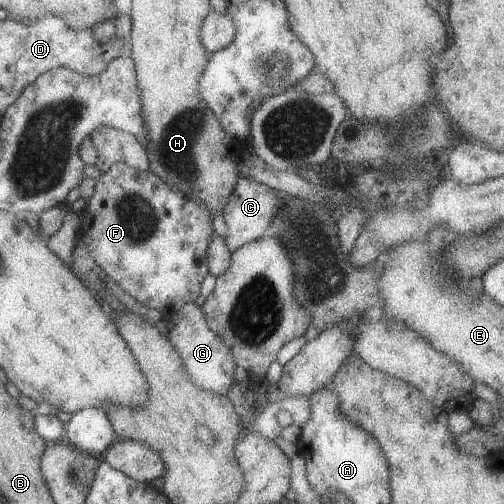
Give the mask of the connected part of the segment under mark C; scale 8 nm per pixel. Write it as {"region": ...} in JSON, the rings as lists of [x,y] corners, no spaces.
{"region":[[[240,175],[234,185],[233,192],[229,197],[229,202],[223,208],[222,216],[226,226],[225,237],[222,238],[230,253],[237,250],[239,246],[247,244],[257,238],[268,234],[272,221],[277,214],[277,210],[283,206],[283,194],[271,190],[264,184],[259,184],[253,178]]]}

